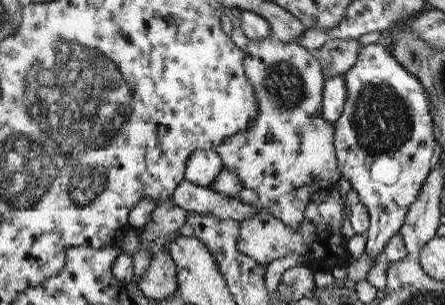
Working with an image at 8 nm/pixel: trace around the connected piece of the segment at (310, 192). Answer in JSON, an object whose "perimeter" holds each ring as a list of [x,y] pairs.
{"perimeter":[[[264,37],[248,39],[244,48],[244,70],[256,88],[259,117],[247,130],[226,138],[215,150],[225,168],[238,174],[244,187],[256,191],[260,208],[269,210],[288,225],[299,228],[314,194],[332,188],[332,184],[340,180],[339,162],[336,162],[335,124],[323,118],[323,88],[326,80],[323,65],[311,51],[296,43]]]}

